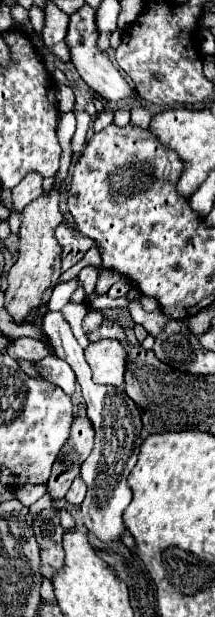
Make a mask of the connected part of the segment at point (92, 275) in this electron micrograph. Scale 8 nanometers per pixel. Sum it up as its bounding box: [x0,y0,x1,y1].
[79,266,100,296]

